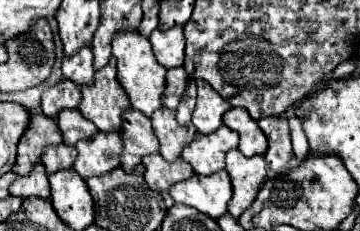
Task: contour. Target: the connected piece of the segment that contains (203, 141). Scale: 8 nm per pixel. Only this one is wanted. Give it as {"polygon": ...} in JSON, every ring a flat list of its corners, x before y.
{"polygon":[[221,126,213,134,197,134,195,140,183,150,181,158,193,166,197,174,209,176,225,168,225,154,237,148,239,134,231,128]]}

